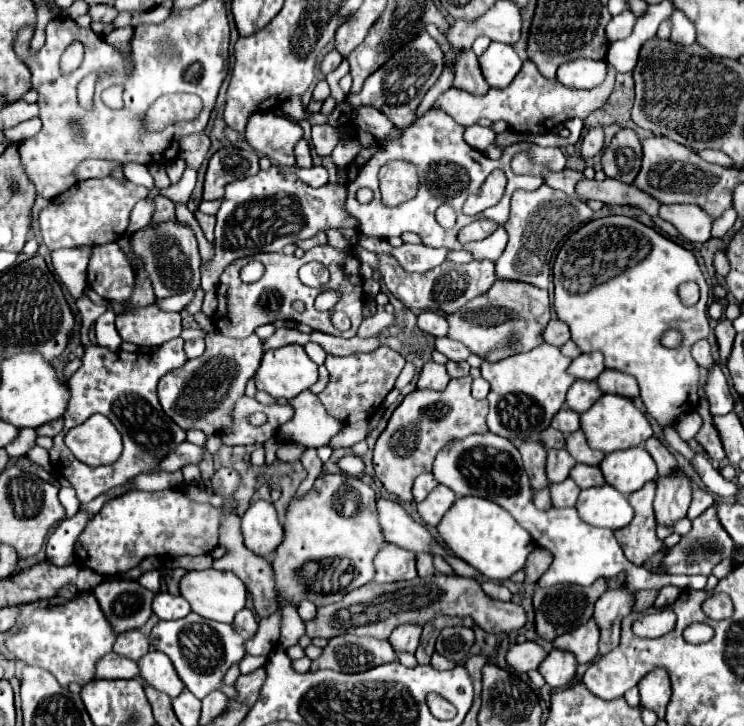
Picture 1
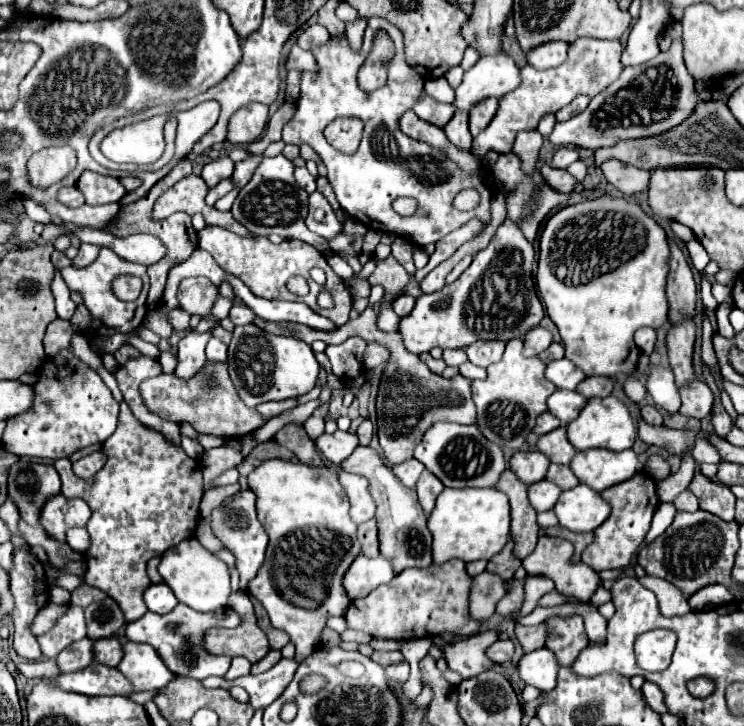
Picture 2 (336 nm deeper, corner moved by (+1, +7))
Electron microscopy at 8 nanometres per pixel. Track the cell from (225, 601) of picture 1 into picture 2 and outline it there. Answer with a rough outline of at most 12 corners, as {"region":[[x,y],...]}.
{"region":[[194,537],[158,571],[176,599],[210,613],[228,605],[226,563]]}

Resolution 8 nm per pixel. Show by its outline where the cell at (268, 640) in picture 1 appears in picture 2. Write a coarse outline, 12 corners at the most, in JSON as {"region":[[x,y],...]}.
{"region":[[332,469],[248,475],[270,537],[248,593],[296,661],[350,605],[358,525]]}

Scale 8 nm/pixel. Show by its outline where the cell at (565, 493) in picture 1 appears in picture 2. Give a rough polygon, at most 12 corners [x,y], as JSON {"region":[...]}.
{"region":[[548,479],[528,487],[536,511],[552,509],[562,489]]}

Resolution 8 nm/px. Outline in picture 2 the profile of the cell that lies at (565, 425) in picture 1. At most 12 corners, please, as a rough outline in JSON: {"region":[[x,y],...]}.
{"region":[[550,411],[536,419],[534,433],[546,433],[562,427],[562,421]]}

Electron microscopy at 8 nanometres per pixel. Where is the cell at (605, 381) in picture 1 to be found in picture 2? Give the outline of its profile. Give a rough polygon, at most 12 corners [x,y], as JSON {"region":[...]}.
{"region":[[586,377],[576,391],[586,399],[608,397],[610,377]]}

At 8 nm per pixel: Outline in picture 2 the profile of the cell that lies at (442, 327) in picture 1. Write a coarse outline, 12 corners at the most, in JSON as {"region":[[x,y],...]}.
{"region":[[400,295],[394,301],[394,313],[408,317],[416,305],[410,295]]}

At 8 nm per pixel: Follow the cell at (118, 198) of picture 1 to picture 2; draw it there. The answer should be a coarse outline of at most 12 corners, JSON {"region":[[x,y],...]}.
{"region":[[84,171],[76,187],[88,205],[118,203],[118,179]]}

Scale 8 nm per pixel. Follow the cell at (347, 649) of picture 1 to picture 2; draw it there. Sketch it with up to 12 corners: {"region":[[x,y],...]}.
{"region":[[374,651],[372,661],[388,667],[402,661],[400,651]]}

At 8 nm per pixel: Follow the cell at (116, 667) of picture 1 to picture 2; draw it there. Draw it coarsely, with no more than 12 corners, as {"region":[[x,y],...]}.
{"region":[[92,639],[68,645],[56,659],[62,673],[86,669],[94,661]]}

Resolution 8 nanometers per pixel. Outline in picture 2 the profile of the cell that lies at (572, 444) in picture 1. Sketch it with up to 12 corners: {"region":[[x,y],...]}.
{"region":[[560,427],[536,443],[552,463],[568,465],[578,453]]}

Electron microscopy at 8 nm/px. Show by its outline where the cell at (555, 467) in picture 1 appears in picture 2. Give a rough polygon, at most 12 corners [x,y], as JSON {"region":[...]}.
{"region":[[536,449],[516,451],[510,469],[526,483],[548,473],[548,457]]}

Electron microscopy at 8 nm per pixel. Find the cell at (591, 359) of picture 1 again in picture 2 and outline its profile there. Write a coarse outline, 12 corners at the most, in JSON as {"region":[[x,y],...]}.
{"region":[[572,361],[548,363],[546,377],[560,389],[576,389],[586,373]]}

